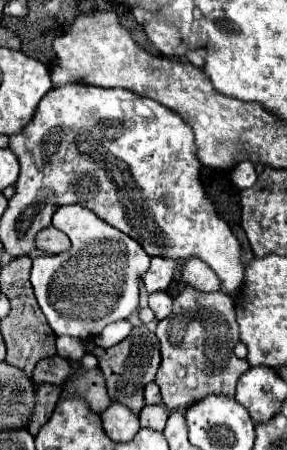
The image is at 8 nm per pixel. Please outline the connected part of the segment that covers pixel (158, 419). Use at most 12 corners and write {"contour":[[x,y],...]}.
{"contour":[[145,405],[139,413],[141,427],[165,429],[165,405]]}

